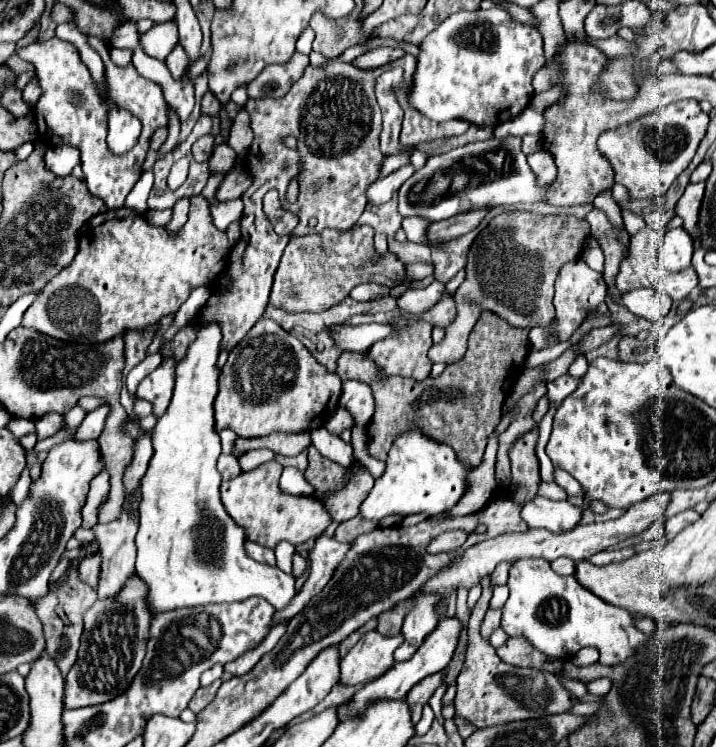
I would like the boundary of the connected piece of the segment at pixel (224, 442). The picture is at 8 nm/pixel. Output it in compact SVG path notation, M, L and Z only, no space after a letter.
M225 428L225 430L221 430L219 432L219 438L221 438L221 448L223 448L223 452L225 454L231 454L231 450L233 450L233 442L235 442L235 434L233 434L233 430L229 430L229 428Z

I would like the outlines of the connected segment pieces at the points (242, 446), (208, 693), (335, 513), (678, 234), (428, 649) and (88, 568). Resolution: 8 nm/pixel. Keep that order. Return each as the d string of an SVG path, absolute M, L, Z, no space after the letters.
M275 432L275 434L265 436L265 438L253 438L253 440L239 438L237 442L239 444L235 444L235 452L233 452L235 458L243 456L245 452L257 450L257 448L267 448L273 454L281 454L281 456L297 456L311 444L311 438L309 438L309 432L299 432L299 434Z
M215 680L211 686L207 686L207 688L199 688L197 692L195 692L195 696L191 698L191 702L189 702L189 710L193 712L193 714L199 714L213 698L215 698L215 694L217 694L217 690L219 690L219 686L221 686L221 680Z
M357 464L357 478L353 478L353 482L349 482L349 486L345 486L345 490L341 490L341 494L333 494L333 498L323 498L321 502L325 504L325 508L329 510L333 520L337 520L337 522L351 520L359 514L359 506L369 496L373 482L375 480L369 474L369 470L361 464Z
M669 230L663 236L663 246L661 246L661 266L669 272L681 272L691 266L691 254L693 254L693 240L691 236L683 230Z
M445 618L437 624L437 628L425 638L425 642L421 644L421 648L405 662L397 662L395 666L391 666L383 676L379 676L377 680L369 682L363 690L359 690L349 702L345 702L345 710L341 710L341 720L349 720L351 716L357 716L361 710L365 710L365 706L369 706L369 702L377 700L377 698L405 698L405 694L417 684L421 682L425 676L431 676L443 668L447 668L447 664L453 658L453 652L457 648L459 636L461 636L463 624L457 618Z
M93 554L93 556L87 556L79 562L77 570L81 574L81 580L87 582L89 586L97 588L97 578L99 578L99 564L101 564L101 556L99 554Z

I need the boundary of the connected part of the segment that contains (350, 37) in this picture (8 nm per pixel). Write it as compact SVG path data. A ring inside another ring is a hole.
M313 14L309 26L315 32L313 50L323 54L325 58L339 56L345 48L363 44L369 38L361 36L361 22L357 20L359 14L349 14L341 20L329 20L325 14Z

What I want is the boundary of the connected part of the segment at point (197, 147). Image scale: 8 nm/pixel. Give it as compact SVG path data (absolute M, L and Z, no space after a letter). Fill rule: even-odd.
M207 134L207 136L199 138L199 140L193 144L193 158L195 158L197 162L207 162L207 160L211 158L213 146L215 146L213 136L209 136L209 134Z

